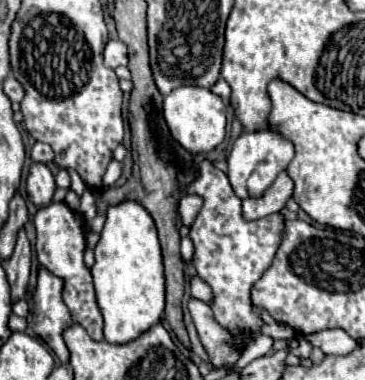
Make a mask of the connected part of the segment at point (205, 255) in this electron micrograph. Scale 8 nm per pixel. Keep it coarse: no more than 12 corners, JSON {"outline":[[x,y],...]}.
{"outline":[[210,160],[184,186],[202,208],[192,264],[212,312],[244,350],[264,326],[250,292],[270,268],[284,216],[244,220]]}

